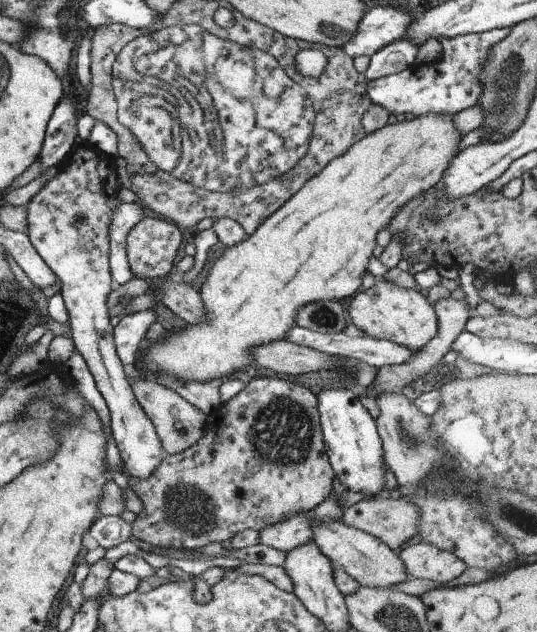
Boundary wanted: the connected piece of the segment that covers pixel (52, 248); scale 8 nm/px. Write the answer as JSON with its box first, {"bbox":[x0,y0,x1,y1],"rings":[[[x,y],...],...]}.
{"bbox":[26,140,168,479],"rings":[[[83,140],[81,145],[76,143],[69,151],[68,157],[58,166],[58,175],[50,177],[27,205],[26,227],[28,229],[26,232],[34,249],[60,280],[61,295],[68,311],[72,341],[75,343],[75,349],[86,361],[98,391],[104,397],[110,411],[112,437],[118,445],[121,461],[126,469],[125,474],[134,479],[143,479],[150,477],[150,473],[154,473],[154,469],[168,454],[163,451],[154,424],[136,401],[136,396],[127,380],[128,369],[124,367],[118,357],[112,335],[113,326],[110,323],[110,315],[108,315],[110,309],[106,305],[108,295],[115,287],[109,265],[108,227],[110,227],[114,209],[121,204],[118,197],[121,189],[119,176],[116,173],[114,159],[99,149],[93,148],[87,140]]]}

